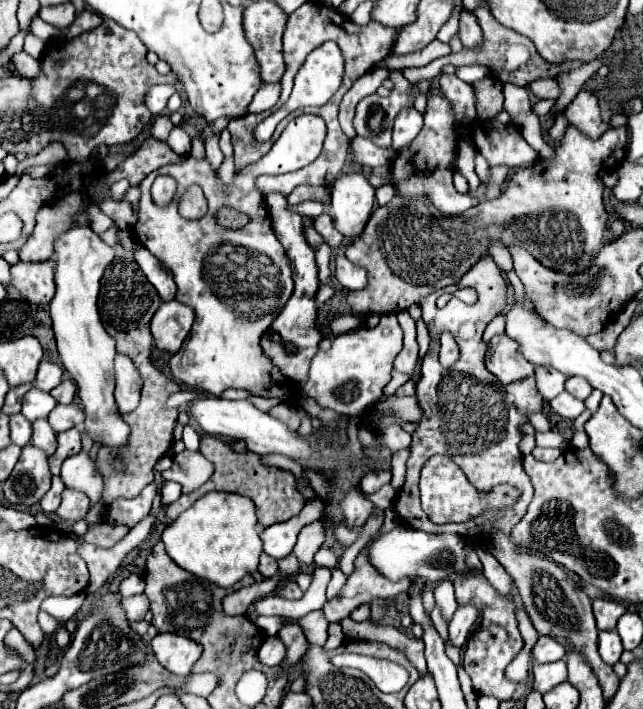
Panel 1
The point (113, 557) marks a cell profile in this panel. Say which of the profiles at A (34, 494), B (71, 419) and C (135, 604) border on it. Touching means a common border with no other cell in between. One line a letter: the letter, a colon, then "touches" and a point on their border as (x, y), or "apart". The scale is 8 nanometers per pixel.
A: apart
B: apart
C: apart

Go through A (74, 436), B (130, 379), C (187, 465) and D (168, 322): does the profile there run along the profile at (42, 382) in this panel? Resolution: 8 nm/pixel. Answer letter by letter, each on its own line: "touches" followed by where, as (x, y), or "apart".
A: apart
B: apart
C: apart
D: apart

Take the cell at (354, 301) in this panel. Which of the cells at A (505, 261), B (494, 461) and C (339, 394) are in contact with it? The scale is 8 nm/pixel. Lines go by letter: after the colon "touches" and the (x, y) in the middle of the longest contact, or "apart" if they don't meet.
A: touches (499, 242)
B: touches (458, 282)
C: touches (389, 312)

